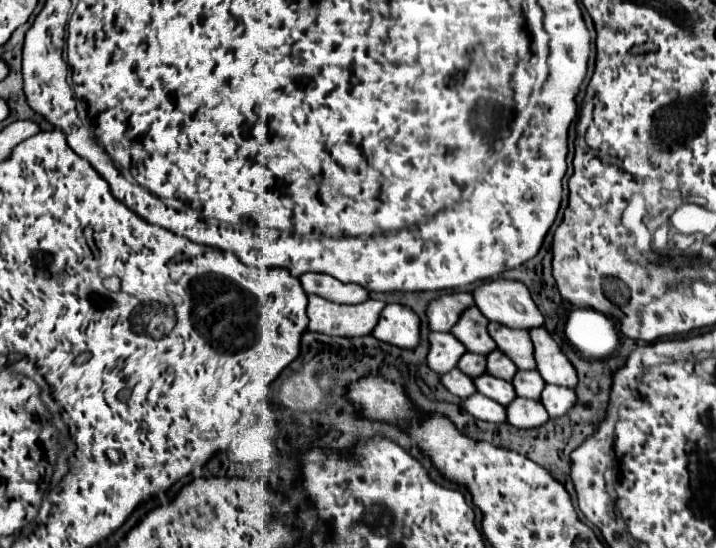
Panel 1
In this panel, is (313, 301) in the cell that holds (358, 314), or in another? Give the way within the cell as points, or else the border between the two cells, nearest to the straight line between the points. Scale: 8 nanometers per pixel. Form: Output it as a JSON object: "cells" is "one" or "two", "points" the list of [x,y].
{"cells":"one","points":[[335,314]]}

